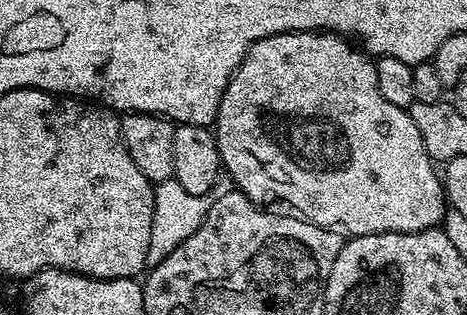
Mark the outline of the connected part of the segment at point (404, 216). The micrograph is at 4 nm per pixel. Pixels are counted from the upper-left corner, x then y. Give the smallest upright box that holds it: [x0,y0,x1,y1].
[212,31,448,239]

